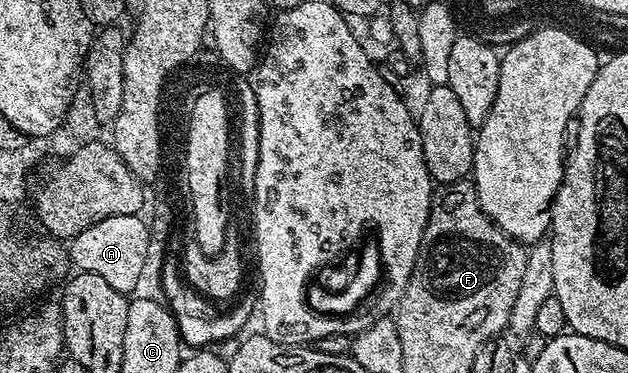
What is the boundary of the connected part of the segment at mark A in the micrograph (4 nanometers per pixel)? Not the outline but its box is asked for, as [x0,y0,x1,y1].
[69,216,150,294]

